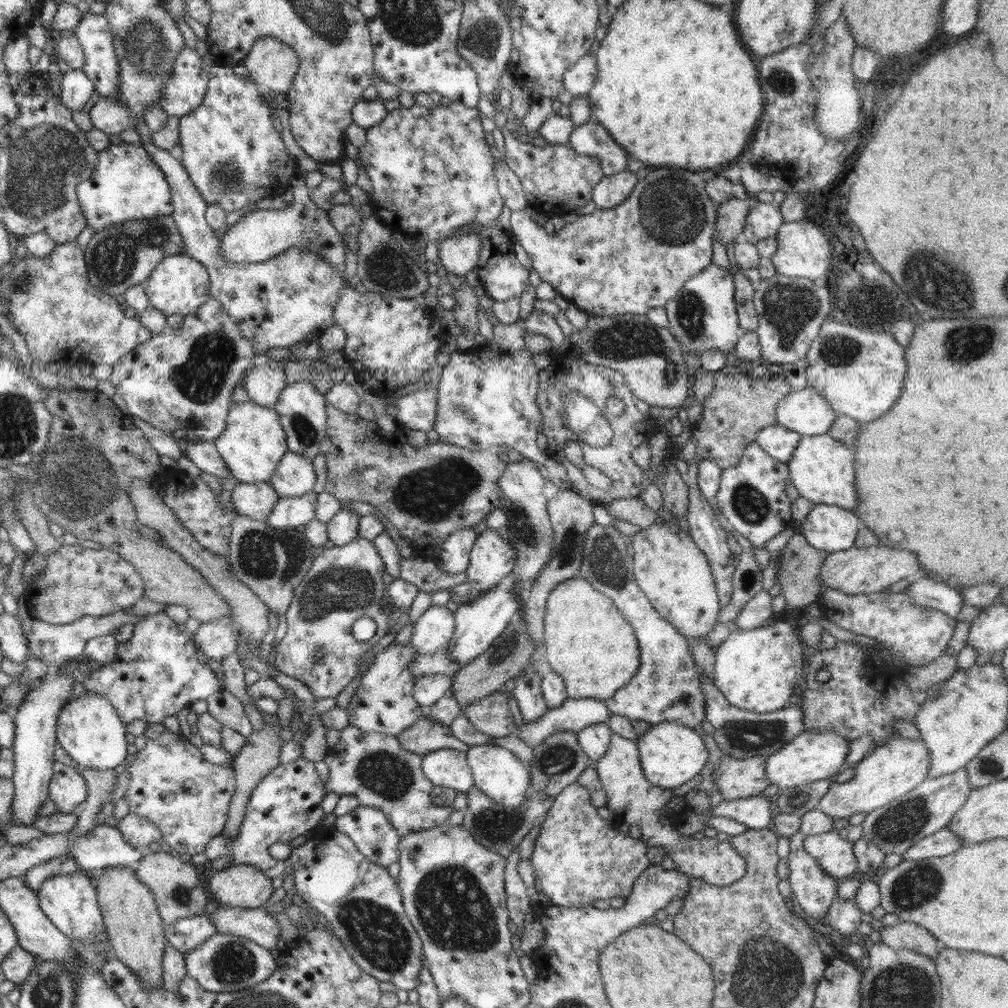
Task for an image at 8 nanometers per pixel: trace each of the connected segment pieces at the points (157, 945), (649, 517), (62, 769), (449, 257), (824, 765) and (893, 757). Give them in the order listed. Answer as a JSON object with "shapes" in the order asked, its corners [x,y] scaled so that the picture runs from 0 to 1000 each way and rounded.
{"shapes":[[[[133,858],[101,862],[95,867],[95,872],[96,895],[113,948],[138,968],[144,980],[161,977],[165,934],[153,886],[143,876],[139,876]]],[[[634,492],[629,494],[612,494],[600,502],[602,510],[611,516],[633,521],[637,525],[650,520],[651,509],[639,500]]],[[[54,755],[49,776],[50,794],[61,807],[76,807],[86,791],[84,772],[69,759]]],[[[472,230],[456,231],[439,237],[435,245],[437,262],[452,274],[460,275],[466,268],[471,268],[479,238]]],[[[797,725],[776,744],[769,746],[760,753],[759,765],[763,778],[770,778],[773,784],[786,782],[794,777],[810,776],[822,773],[839,761],[839,749],[843,734],[826,726]]],[[[889,728],[883,731],[879,738],[865,741],[847,761],[847,770],[841,776],[824,777],[821,786],[810,800],[827,814],[835,811],[842,812],[852,806],[865,806],[907,784],[921,771],[923,745],[915,732],[906,735]]]]}

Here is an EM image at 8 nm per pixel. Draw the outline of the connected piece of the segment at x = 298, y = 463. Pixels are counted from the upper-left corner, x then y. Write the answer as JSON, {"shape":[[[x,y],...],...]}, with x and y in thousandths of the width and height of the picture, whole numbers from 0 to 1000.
{"shape":[[[288,447],[282,450],[272,472],[267,476],[280,494],[300,492],[310,487],[313,478],[311,458]]]}

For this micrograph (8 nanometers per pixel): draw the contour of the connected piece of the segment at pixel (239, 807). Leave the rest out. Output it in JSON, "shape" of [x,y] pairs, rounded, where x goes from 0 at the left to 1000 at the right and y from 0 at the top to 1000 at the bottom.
{"shape":[[[262,719],[260,724],[251,727],[246,730],[243,739],[232,749],[232,756],[229,761],[233,766],[233,775],[235,781],[233,787],[230,789],[229,797],[226,805],[226,813],[224,819],[221,821],[220,828],[225,829],[227,832],[233,832],[237,826],[237,819],[240,817],[241,808],[245,796],[248,792],[248,787],[252,784],[252,781],[260,774],[264,767],[267,767],[271,762],[274,762],[279,758],[278,756],[278,745],[280,733],[276,731],[279,724],[279,720],[276,719]]]}

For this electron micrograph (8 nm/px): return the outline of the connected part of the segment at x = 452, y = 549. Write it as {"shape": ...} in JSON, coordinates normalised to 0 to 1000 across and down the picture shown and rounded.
{"shape":[[[460,523],[446,530],[440,537],[433,556],[438,567],[456,569],[464,563],[465,550],[474,534],[471,523]]]}

